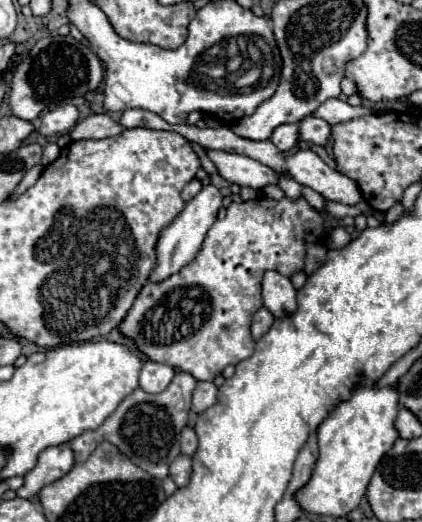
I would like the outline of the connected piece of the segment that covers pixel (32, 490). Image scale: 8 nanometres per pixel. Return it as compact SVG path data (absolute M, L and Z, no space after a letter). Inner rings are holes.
M66 443L44 449L38 457L36 467L24 475L24 485L16 491L18 497L38 503L38 493L42 487L64 477L74 467L74 463L74 453Z

